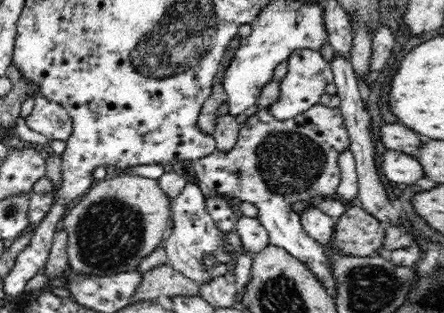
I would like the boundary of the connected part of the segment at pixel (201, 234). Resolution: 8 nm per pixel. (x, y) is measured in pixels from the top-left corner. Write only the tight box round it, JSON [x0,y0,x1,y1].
[162,182,228,284]

